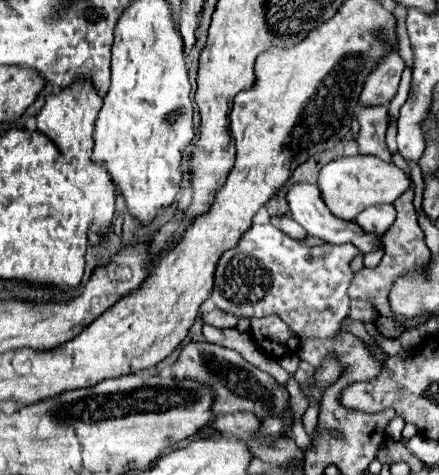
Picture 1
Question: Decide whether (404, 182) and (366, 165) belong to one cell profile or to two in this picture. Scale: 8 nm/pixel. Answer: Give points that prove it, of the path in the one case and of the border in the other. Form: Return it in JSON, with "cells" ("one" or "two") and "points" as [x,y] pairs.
{"cells":"one","points":[[386,178]]}

